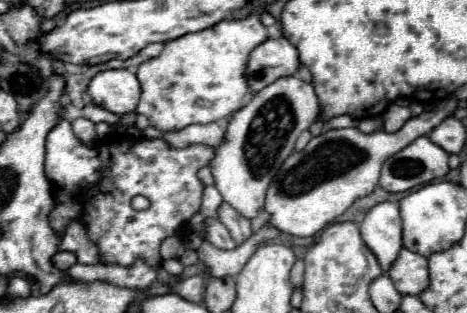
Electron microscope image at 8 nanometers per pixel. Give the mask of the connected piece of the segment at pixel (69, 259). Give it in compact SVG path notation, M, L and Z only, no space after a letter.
M58 251L58 253L52 257L52 263L54 263L58 269L68 269L70 265L76 263L76 255L74 255L74 253L68 253L68 251Z

